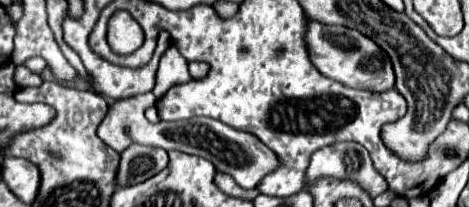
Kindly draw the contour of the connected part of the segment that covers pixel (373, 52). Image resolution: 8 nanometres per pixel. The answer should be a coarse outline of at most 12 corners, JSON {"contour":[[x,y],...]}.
{"contour":[[308,20],[314,66],[350,88],[394,88],[388,54],[358,30]]}

